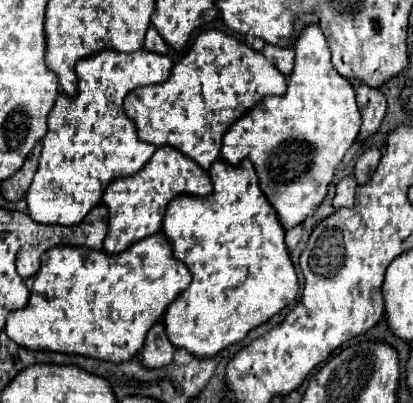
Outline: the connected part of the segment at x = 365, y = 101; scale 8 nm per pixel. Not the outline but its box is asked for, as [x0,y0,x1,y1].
[357,84,387,140]

